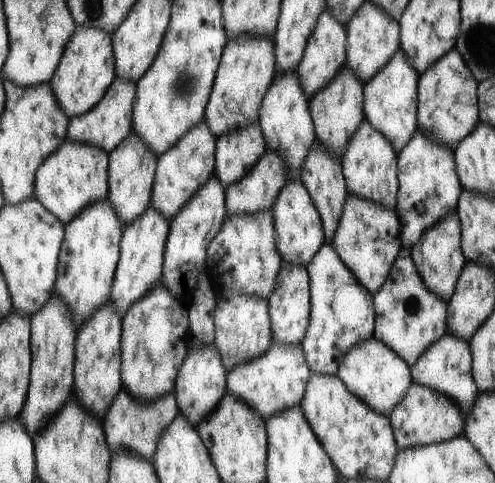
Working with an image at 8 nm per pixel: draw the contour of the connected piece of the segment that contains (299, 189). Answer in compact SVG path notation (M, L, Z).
M301 180L287 182L286 186L280 190L271 211L274 217L278 252L280 252L283 261L307 268L308 264L312 262L312 258L318 254L320 247L324 246L326 235L320 212L314 206L314 201L304 183Z

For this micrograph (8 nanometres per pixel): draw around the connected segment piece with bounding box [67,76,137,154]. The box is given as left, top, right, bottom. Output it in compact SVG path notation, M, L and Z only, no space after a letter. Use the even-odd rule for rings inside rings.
M116 76L104 94L104 98L92 110L82 116L69 118L68 142L82 142L85 145L98 146L100 150L106 150L110 154L132 129L132 108L136 98L136 84L137 82L130 82Z

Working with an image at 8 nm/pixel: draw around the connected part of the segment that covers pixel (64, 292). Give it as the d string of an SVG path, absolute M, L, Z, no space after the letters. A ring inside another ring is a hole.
M106 199L86 206L72 222L64 226L64 230L54 290L62 298L64 306L72 310L76 328L80 328L98 306L104 306L110 300L123 228L110 199Z

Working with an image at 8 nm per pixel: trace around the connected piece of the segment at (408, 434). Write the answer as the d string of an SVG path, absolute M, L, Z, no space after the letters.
M414 381L402 398L402 402L392 410L389 417L398 448L448 442L460 436L464 428L464 418L456 402L452 402L444 394L436 394L436 390L418 386Z

